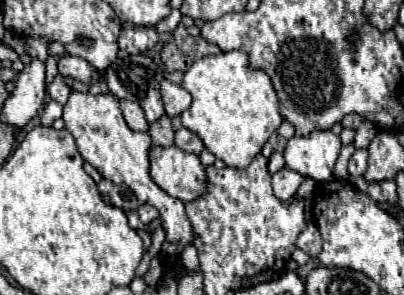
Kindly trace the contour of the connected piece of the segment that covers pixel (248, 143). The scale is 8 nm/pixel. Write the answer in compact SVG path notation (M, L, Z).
M227 51L195 61L185 71L181 85L193 97L191 107L181 113L183 125L197 133L205 147L229 167L245 169L283 123L271 77L251 69L249 55L243 51Z

